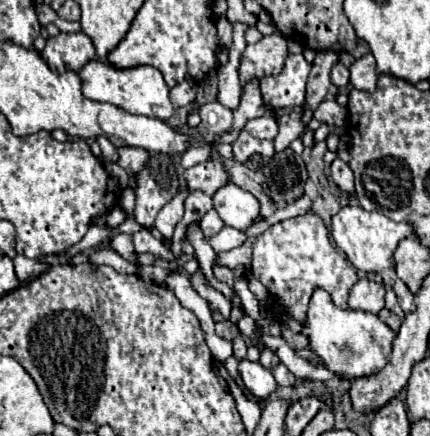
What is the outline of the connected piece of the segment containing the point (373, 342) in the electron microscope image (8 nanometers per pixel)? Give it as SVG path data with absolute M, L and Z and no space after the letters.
M324 290L314 292L302 332L310 338L310 348L320 358L320 362L334 374L348 380L380 372L380 368L384 368L388 362L392 344L396 340L396 332L388 328L378 316L358 310L340 310Z

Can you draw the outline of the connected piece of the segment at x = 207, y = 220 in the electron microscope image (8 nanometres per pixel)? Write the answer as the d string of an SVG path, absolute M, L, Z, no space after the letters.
M210 210L210 212L200 220L200 228L202 228L204 236L212 236L212 234L216 234L216 232L220 232L220 230L224 228L224 222L220 220L220 216L218 216L214 210Z

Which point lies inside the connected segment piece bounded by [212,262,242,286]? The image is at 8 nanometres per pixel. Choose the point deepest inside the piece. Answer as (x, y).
(223, 274)

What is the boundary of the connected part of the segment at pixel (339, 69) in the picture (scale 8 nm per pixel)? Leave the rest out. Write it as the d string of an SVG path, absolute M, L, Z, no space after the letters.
M338 62L338 64L334 64L334 70L330 72L330 80L338 88L346 86L350 82L350 70Z

